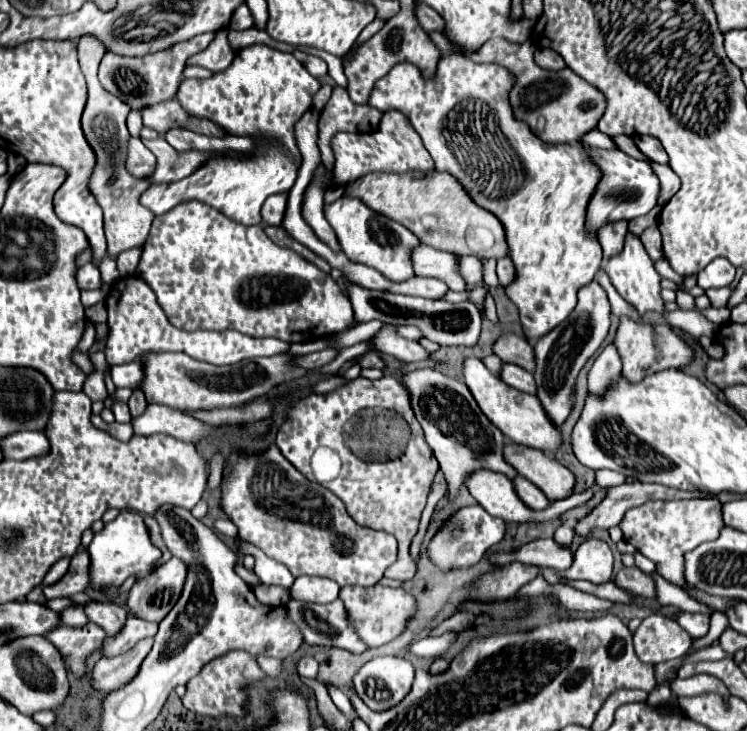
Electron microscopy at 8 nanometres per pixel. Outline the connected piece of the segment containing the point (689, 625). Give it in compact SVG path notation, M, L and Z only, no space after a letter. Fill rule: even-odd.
M684 613L680 619L680 627L686 629L694 639L700 639L710 629L710 615L708 613Z

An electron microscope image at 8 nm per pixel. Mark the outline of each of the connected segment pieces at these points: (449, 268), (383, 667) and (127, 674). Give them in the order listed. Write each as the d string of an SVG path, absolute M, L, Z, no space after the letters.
M420 243L410 253L410 259L414 265L414 273L418 277L436 277L436 279L442 279L450 290L464 291L466 283L460 277L460 273L456 271L458 261L452 253L446 253L446 251L440 251L440 249L434 249L430 245Z
M374 657L354 675L354 689L374 711L398 705L410 691L414 667L404 657Z
M142 639L142 643L136 643L130 651L112 657L112 659L100 659L90 675L90 685L94 691L106 693L114 691L116 687L122 687L128 683L136 673L142 663L142 659L150 653L154 639Z

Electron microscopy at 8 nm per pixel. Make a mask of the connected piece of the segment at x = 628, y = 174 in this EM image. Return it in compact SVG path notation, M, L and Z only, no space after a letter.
M580 141L586 155L596 161L596 167L602 169L602 181L598 181L600 191L596 191L596 195L590 197L590 209L588 209L588 217L586 217L586 231L590 231L592 235L598 235L598 231L614 221L632 221L640 215L646 215L658 199L658 179L652 173L650 165L644 161L636 161L632 157L628 157L626 153L614 149L614 151L602 151L598 147L590 147L588 143Z

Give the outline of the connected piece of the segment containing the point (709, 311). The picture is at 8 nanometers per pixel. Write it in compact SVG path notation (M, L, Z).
M695 307L694 310L701 312L709 321L713 322L716 325L721 325L727 322L730 318L730 310L727 307L709 307L704 310L700 310Z

